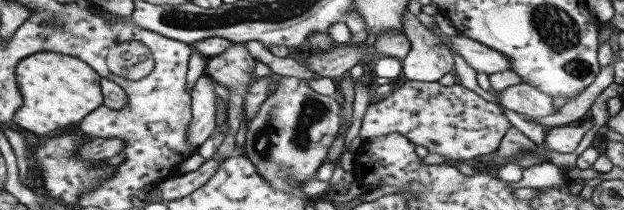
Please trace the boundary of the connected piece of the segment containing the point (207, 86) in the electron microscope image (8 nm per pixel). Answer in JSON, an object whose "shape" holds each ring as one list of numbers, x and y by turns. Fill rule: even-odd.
{"shape":[[203,73,191,92,192,119,188,124,186,138,195,152,204,144,215,130,218,102,216,102,216,84]]}

